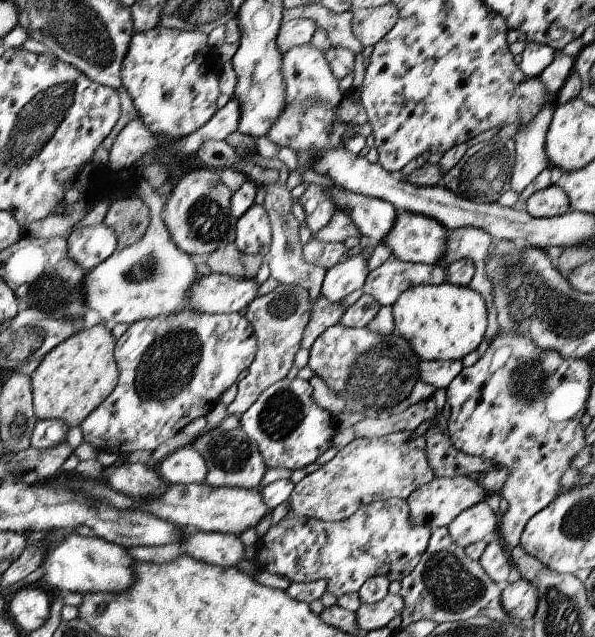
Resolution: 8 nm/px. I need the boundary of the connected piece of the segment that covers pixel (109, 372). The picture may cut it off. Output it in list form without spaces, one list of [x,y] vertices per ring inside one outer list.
[[[97,324],[91,329],[83,328],[75,332],[47,353],[30,375],[34,411],[38,419],[63,420],[70,428],[80,426],[81,422],[109,397],[117,385],[119,370],[115,359],[113,359],[113,347],[115,347],[113,335],[102,324]]]

